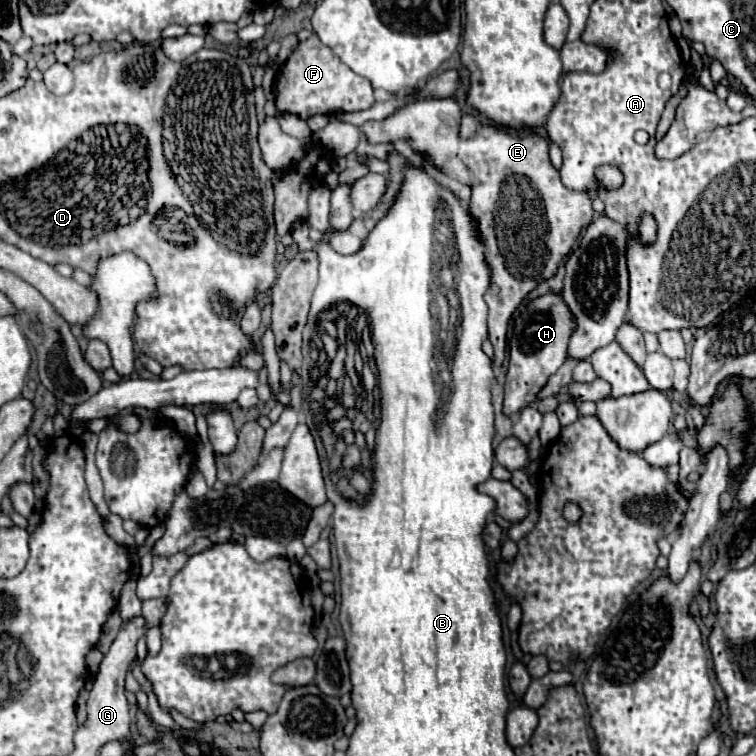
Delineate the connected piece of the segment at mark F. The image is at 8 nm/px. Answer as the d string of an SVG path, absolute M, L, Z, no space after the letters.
M315 33L297 45L277 75L277 109L299 115L301 119L309 119L317 113L331 115L341 109L369 109L373 101L371 83L341 63L341 59L323 45Z

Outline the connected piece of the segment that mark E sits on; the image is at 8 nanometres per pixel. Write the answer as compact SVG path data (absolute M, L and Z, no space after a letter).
M437 99L437 101L413 101L413 105L405 105L405 109L401 109L401 113L395 113L393 117L387 117L385 121L377 123L377 121L367 121L363 125L363 131L367 133L369 141L371 143L393 143L395 139L403 139L413 151L417 153L423 153L425 159L429 163L433 163L437 169L441 169L447 177L453 177L461 183L467 183L471 185L473 189L473 195L471 195L471 213L475 215L475 219L479 221L479 229L485 237L485 245L487 245L487 261L491 265L491 287L489 291L485 293L485 301L487 301L487 307L489 307L489 341L493 343L495 347L495 357L493 357L493 363L501 363L503 357L505 357L505 341L507 341L507 325L509 325L509 319L511 315L517 311L517 307L523 303L523 299L539 285L543 283L545 279L553 277L557 273L557 267L559 263L567 257L567 253L571 251L573 243L577 241L581 229L585 229L591 219L593 219L593 207L591 207L591 197L587 193L579 193L579 191L573 191L573 189L567 189L561 179L559 179L559 171L551 165L551 159L549 159L549 143L547 139L543 139L541 135L537 135L535 131L513 131L513 129L507 129L507 127L493 127L493 125L483 125L477 129L477 133L469 139L461 139L459 137L459 125L461 125L461 117L463 117L463 111L461 111L461 105L455 101L455 99Z

